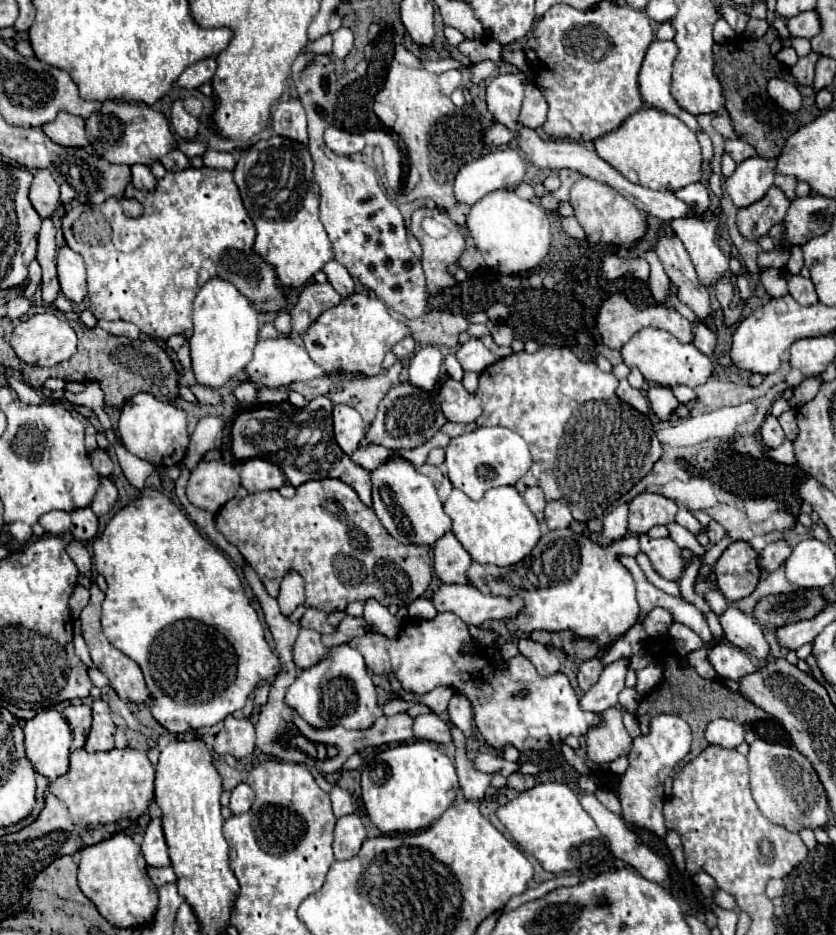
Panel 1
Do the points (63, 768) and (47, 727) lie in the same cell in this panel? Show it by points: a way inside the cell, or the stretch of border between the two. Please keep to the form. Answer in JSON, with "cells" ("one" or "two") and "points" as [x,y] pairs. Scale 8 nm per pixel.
{"cells":"one","points":[[53,762]]}

